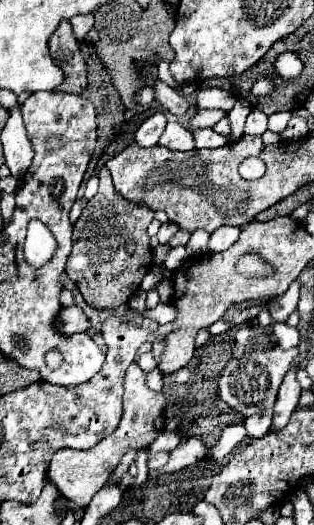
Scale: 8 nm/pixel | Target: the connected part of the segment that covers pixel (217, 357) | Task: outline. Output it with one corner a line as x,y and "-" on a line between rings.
250,320
242,326
232,326
230,332
212,338
206,346
196,348
194,358
188,366
164,374
164,394
170,398
176,398
178,404
168,406
168,414
180,414
180,426
178,434
180,436
202,436
208,446
214,446
222,434
222,430
230,424
242,424
244,418
228,408
224,402
220,402
216,394
216,378
220,376
220,370
228,364
228,360
240,354
246,354
250,350
266,350
276,344
276,338
272,334
272,326
260,326
258,320

